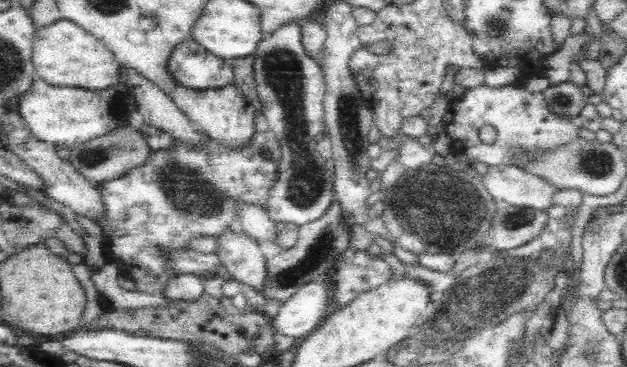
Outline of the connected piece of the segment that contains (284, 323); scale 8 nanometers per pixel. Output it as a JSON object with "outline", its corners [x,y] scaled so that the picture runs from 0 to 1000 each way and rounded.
{"outline":[[[494,768],[480,777],[447,837],[432,869],[434,907],[456,918],[488,918],[526,853],[523,793],[526,768]]]}

